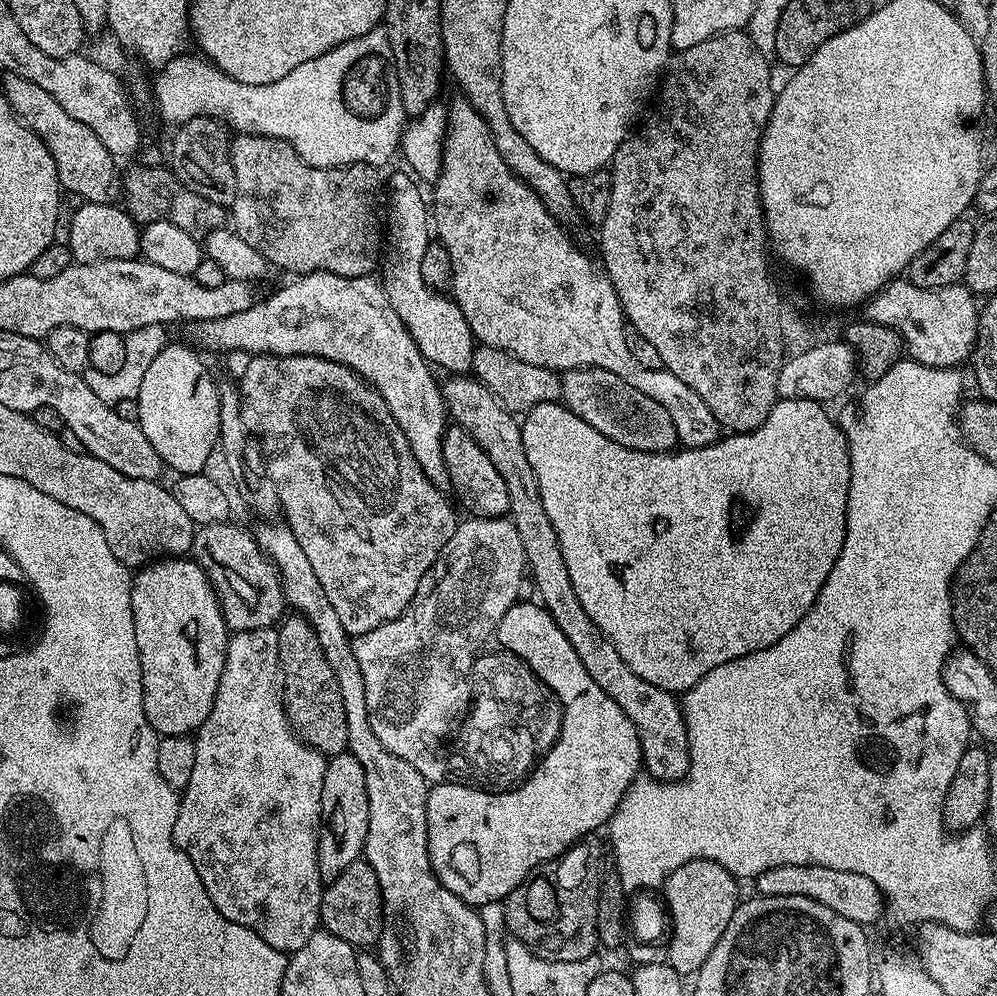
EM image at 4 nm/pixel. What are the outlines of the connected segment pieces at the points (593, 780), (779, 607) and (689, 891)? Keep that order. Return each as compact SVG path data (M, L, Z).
M517 602L510 606L510 610L506 610L506 614L502 614L502 622L498 622L496 628L530 628L530 638L528 642L542 642L542 652L556 652L558 662L558 684L552 682L553 688L558 686L566 686L564 692L560 694L561 698L568 704L568 728L564 728L564 740L560 740L560 748L556 748L554 758L550 758L550 767L547 773L540 777L540 782L528 784L528 788L524 788L524 792L516 792L516 796L480 796L480 792L464 792L464 788L445 787L440 785L431 785L428 790L428 801L426 802L426 826L428 827L428 849L430 850L430 862L432 869L440 884L450 890L450 894L454 894L458 898L462 898L467 904L479 906L486 902L494 902L495 900L504 902L512 895L512 891L526 879L528 875L537 868L550 860L555 860L564 855L573 844L585 839L595 828L603 829L607 825L608 819L616 812L618 802L622 802L622 798L626 794L626 790L636 779L642 768L640 759L640 743L638 742L638 734L634 730L634 722L630 722L630 718L626 718L626 714L622 714L622 706L618 706L618 702L614 702L614 698L610 698L610 694L606 694L606 690L602 690L602 686L598 686L598 682L594 682L594 678L590 678L590 674L586 674L586 666L582 666L582 661L578 659L578 654L574 654L574 646L570 646L570 642L566 638L566 634L562 634L562 630L558 630L558 626L554 622L554 618L539 603L523 604Z
M560 402L535 404L534 407L528 409L520 425L522 446L526 446L526 459L534 470L534 478L538 478L538 490L542 494L542 506L546 506L546 514L550 517L550 522L554 526L554 534L558 534L558 546L562 546L562 559L566 562L566 570L570 570L570 582L574 582L574 594L578 594L578 602L582 602L582 610L586 610L586 614L590 614L594 626L598 626L598 630L602 630L602 634L606 634L606 638L610 638L610 646L614 646L614 650L618 650L622 662L626 662L626 666L630 666L630 670L634 670L634 674L638 674L638 678L646 678L646 682L650 682L650 686L658 686L673 694L689 692L697 682L706 678L706 674L710 674L710 670L714 670L714 666L722 666L734 658L742 658L750 655L751 652L774 646L774 642L778 642L778 638L790 634L794 625L812 608L812 603L818 598L830 570L834 570L834 562L838 562L838 558L842 554L842 542L846 538L846 506L850 494L848 439L844 437L844 432L839 423L833 417L831 420L824 408L827 407L820 402L778 402L770 410L766 422L762 422L762 426L758 426L752 432L728 434L701 448L681 447L679 450L671 452L630 450L626 446L598 434L598 430L594 430L594 426L590 426L582 418L575 416L569 408L565 408L563 403Z
M709 860L686 862L686 866L678 866L664 881L662 893L668 899L666 912L670 917L666 962L681 978L695 977L706 958L710 958L710 950L718 946L718 938L726 934L726 926L730 926L730 918L734 918L736 905L742 900L736 884L737 877Z

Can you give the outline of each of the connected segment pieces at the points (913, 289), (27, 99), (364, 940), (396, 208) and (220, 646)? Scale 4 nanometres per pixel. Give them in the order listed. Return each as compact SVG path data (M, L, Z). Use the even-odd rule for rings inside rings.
M894 278L885 284L880 291L875 292L872 299L867 301L867 319L876 324L894 330L904 343L907 359L915 360L917 364L924 364L928 368L955 368L971 357L976 347L976 327L978 326L978 300L970 289L963 283L942 286L941 288L919 288L907 278Z
M7 73L3 78L5 80L2 90L12 113L25 128L38 137L46 150L50 150L56 163L61 189L65 193L73 192L74 195L81 196L81 201L90 204L113 203L118 196L117 161L112 153L106 150L106 146L102 146L98 134L94 134L90 126L82 126L78 118L70 118L70 114L66 114L66 110L62 110L62 106L58 106L58 102L54 102L54 98L46 94L46 90L42 90L42 86L12 73Z
M355 860L338 878L327 881L320 893L320 928L323 931L340 936L357 950L364 950L369 947L367 944L375 945L379 941L383 925L384 903L378 878L365 860Z
M407 171L404 172L396 172L389 178L389 180L386 180L386 192L388 188L388 212L386 208L386 231L382 236L382 272L384 268L382 283L384 285L384 289L386 290L386 298L390 298L390 306L394 306L394 314L398 314L398 318L402 318L402 322L406 326L406 330L414 338L414 342L418 346L418 350L424 356L425 360L428 361L429 365L435 366L437 369L439 369L438 367L445 368L445 370L448 371L448 374L468 374L472 372L474 337L472 335L472 331L470 330L470 326L466 322L466 318L462 314L462 310L459 306L457 306L456 301L445 295L443 291L436 291L432 289L422 280L422 270L420 269L422 266L422 256L426 253L426 248L430 243L430 204L426 199L425 193L424 196L420 193L421 185L418 183L417 177L409 174Z
M165 558L145 564L132 576L130 602L134 614L134 638L138 642L138 658L142 666L142 702L150 726L161 737L188 736L199 732L202 722L210 718L210 710L218 694L230 635L212 583L195 560Z

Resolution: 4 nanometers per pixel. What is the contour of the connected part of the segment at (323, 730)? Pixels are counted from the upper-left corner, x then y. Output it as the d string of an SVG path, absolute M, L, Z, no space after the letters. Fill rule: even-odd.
M288 614L283 617L278 628L278 654L284 713L293 732L303 744L310 745L325 758L348 751L346 712L341 708L330 662L326 662L326 654L322 654L322 646L318 646L318 634L314 634L304 616Z

